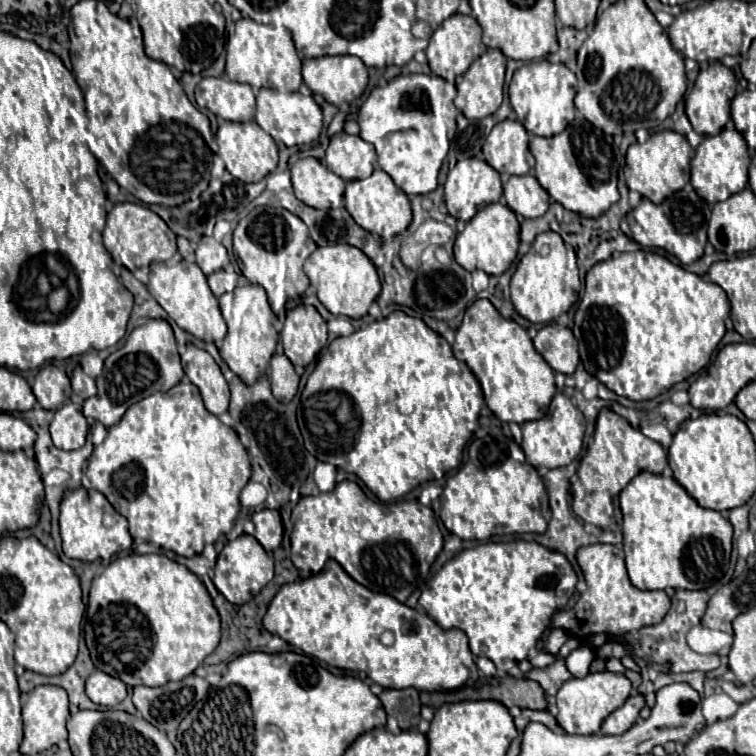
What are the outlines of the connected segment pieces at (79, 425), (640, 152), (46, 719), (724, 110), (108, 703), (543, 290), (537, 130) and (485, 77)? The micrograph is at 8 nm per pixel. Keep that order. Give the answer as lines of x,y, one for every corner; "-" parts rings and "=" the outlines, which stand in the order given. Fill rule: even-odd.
64,404
54,412
54,420
50,424
52,442
60,450
78,450
86,442
88,422
82,414
80,404
=
672,130
656,132
644,144
632,144
628,148
624,166
626,184
630,190
642,194
654,204
660,204
662,200
666,200
666,196
672,196
690,182
690,160
692,160
692,148
682,134
=
38,686
28,694
28,702
22,708
24,718
24,740
20,744
22,754
38,754
66,740
66,720
68,720
68,696
64,688
58,686
=
716,62
710,68
702,70
696,78
692,92
686,96
686,116
692,122
692,128
702,136
718,134
730,120
730,102
736,96
736,76
730,68
=
96,670
86,680
86,694
94,704
112,708
126,698
126,684
118,678
104,674
102,670
=
544,232
542,236
536,236
532,250
520,260
510,280
510,294
516,312
534,324
550,324
562,312
568,312
570,306
578,301
580,290
576,253
562,242
556,232
=
548,60
530,62
518,68
512,76
508,88
510,104
518,116
518,122
536,136
556,136
560,134
576,114
574,96
576,96
576,76
564,64
552,64
=
486,50
462,74
458,82
456,108
470,120
480,120
494,114
504,98
506,56
500,50

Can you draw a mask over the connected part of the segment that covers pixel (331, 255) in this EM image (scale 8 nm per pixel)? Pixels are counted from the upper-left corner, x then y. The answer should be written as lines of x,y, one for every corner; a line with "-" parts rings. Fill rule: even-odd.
332,244
316,248
306,260
304,272
310,278
310,284
314,284
320,302
334,316
348,316
358,320
368,314
370,304
380,294
380,280
376,274
376,266
362,250
350,248
350,244

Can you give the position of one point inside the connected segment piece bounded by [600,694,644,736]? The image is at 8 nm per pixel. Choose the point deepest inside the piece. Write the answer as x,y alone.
620,720

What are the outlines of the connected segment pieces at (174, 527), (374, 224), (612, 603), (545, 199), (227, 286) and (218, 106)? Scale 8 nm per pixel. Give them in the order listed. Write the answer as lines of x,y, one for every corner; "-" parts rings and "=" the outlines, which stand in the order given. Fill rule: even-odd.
180,382
170,392
156,392
132,404
122,420
108,428
106,440
94,446
86,476
92,488
102,492
128,520
132,538
144,538
164,550
190,558
232,530
240,512
240,490
250,480
250,462
238,434
204,408
198,388
190,382
=
376,168
372,176
364,180
352,180
346,184
346,194
344,194
346,210
350,216
368,232
376,232
380,238
392,238
402,232
406,232
408,224
412,222
412,210
410,210
410,200
408,196
392,182
392,178
=
614,544
584,546
576,552
576,560
578,560
578,566
584,574
588,588
586,592
580,594
580,600
576,602
572,610
558,610
552,616
550,628
562,628
578,640
588,640
594,634
626,636
644,626
658,624
670,610
670,598
662,590
644,592
632,586
626,574
622,548
=
530,174
510,176
504,182
504,196
508,208
512,208
522,218
538,218
550,206
548,192
=
220,270
208,276
208,284
210,290
214,292
214,296
222,296
226,292
232,292
238,286
238,274
234,270
=
204,78
196,86
196,102
230,122
250,122
256,112
254,92
248,84
226,78

